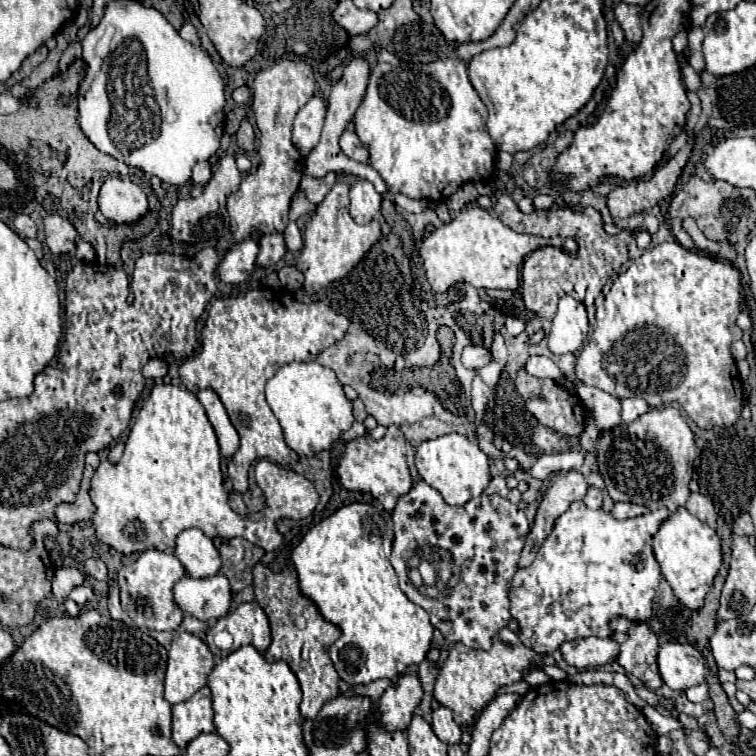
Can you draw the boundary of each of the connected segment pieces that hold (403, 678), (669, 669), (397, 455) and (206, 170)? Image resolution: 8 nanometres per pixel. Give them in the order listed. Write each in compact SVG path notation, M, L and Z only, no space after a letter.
M413 672L399 674L379 700L381 724L387 730L405 730L421 698L423 690L419 676Z
M663 642L657 652L659 674L671 690L687 690L705 682L705 660L701 652L689 644Z
M389 426L387 434L381 440L373 440L371 436L359 436L355 440L349 440L343 454L339 456L337 476L347 490L371 492L373 498L377 498L381 506L391 512L397 504L397 498L401 494L407 494L411 488L411 476L405 462L405 438L401 430L397 426Z
M197 162L193 166L193 176L191 178L193 178L195 184L207 184L209 178L211 178L211 166L209 166L209 162Z

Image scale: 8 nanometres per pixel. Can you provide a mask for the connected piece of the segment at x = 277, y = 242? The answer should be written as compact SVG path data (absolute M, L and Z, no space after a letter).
M265 234L259 242L259 254L257 254L257 268L269 268L277 264L285 256L287 248L281 234Z

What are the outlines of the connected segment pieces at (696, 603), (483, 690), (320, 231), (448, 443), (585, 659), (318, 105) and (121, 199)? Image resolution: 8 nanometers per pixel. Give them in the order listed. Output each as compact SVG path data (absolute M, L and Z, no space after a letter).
M681 506L669 514L665 522L661 522L657 534L653 536L653 552L661 566L663 578L669 582L679 602L691 610L699 610L715 574L721 568L721 542L715 530Z
M501 628L491 642L489 650L473 650L461 642L455 642L449 648L449 656L441 666L441 672L435 680L433 696L435 700L453 712L457 724L471 724L475 714L481 712L495 696L495 692L505 686L519 682L527 670L535 666L535 652L525 648L515 632Z
M337 182L325 200L315 206L315 212L311 220L305 224L303 234L303 250L295 258L295 268L305 276L303 288L307 294L319 292L323 286L331 284L333 280L339 280L347 276L353 266L365 256L365 252L381 238L379 222L369 224L357 224L349 216L349 186L343 182Z
M457 432L433 440L425 440L415 452L415 468L419 476L431 488L435 488L449 506L463 506L473 496L479 496L491 480L489 456L481 452L475 442L471 442L467 436Z
M581 638L579 642L577 640L569 640L569 642L563 642L561 644L561 654L565 658L565 662L569 666L575 666L577 670L585 670L585 668L595 668L595 666L603 666L607 662L613 662L615 656L619 654L619 644L613 642L613 638Z
M313 96L295 118L293 126L293 144L299 148L301 154L309 154L311 148L319 142L323 118L325 118L325 100L319 96Z
M107 178L99 192L99 210L117 224L133 224L147 212L147 196L131 180Z

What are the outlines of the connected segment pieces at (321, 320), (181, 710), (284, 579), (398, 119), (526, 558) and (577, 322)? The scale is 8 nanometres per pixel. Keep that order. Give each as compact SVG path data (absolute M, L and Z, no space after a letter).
M249 290L245 296L237 296L237 298L221 298L215 300L211 310L209 310L209 318L201 330L199 336L199 348L193 356L189 356L181 366L179 366L179 376L181 382L187 386L189 392L197 394L199 390L213 390L219 394L235 430L241 436L241 446L239 450L233 454L233 458L227 464L229 470L229 478L233 482L235 492L245 494L249 490L249 482L247 482L247 472L253 460L261 460L261 458L269 458L277 464L295 464L299 458L297 454L285 444L283 440L283 430L277 422L277 418L273 416L269 404L265 402L265 382L285 364L289 362L307 362L307 360L315 360L315 356L329 348L333 342L341 340L345 336L345 330L349 326L349 320L337 312L333 312L325 302L311 302L311 304L303 304L303 302L295 302L291 298L291 294L287 292L275 292L275 290Z
M201 688L189 700L173 708L173 742L185 750L187 744L203 732L213 732L213 708L209 688Z
M255 564L253 590L255 590L257 604L269 616L269 626L271 626L271 636L273 636L273 642L269 650L265 652L265 660L267 662L283 660L289 664L289 668L297 676L303 690L303 700L299 706L301 716L307 720L315 718L327 700L333 700L339 696L339 676L331 664L327 650L341 636L341 630L325 622L321 614L317 612L315 604L307 600L305 596L301 596L299 586L297 586L297 574L291 568L273 572L263 564Z
M459 58L419 66L393 66L379 62L369 76L367 92L353 116L353 126L369 150L369 164L387 182L391 192L409 198L441 202L467 180L483 182L493 174L497 148L487 132L487 108L467 78L467 64Z
M569 470L563 476L555 478L555 482L545 490L545 494L539 502L531 534L525 542L525 548L519 558L519 568L525 568L535 560L539 544L551 532L555 518L561 516L569 508L571 502L581 500L585 496L587 488L589 488L589 484L587 484L585 476L577 470Z
M563 296L559 300L559 310L553 318L551 332L547 336L549 350L557 356L567 352L577 352L587 338L589 320L585 306L571 296Z

